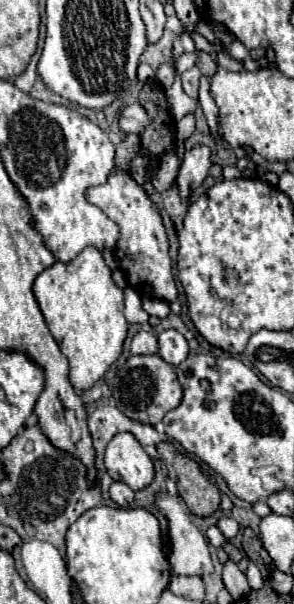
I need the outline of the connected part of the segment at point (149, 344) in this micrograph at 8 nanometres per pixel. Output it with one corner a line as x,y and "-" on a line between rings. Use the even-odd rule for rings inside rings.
140,330
134,338
132,338
132,346
130,346
132,354
158,354
158,342
156,342
156,334

